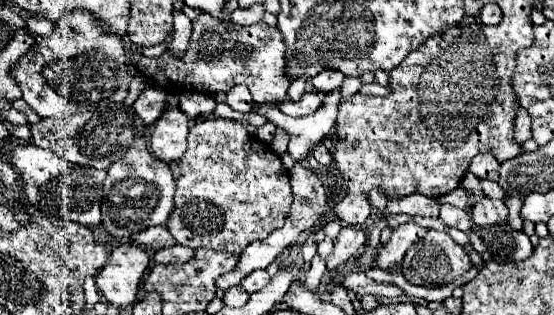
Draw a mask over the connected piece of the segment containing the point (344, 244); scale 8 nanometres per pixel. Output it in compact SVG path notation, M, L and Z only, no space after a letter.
M343 226L339 236L333 240L333 244L335 248L327 258L327 270L335 270L347 260L359 256L359 252L363 252L363 246L365 246L365 232L361 228Z

